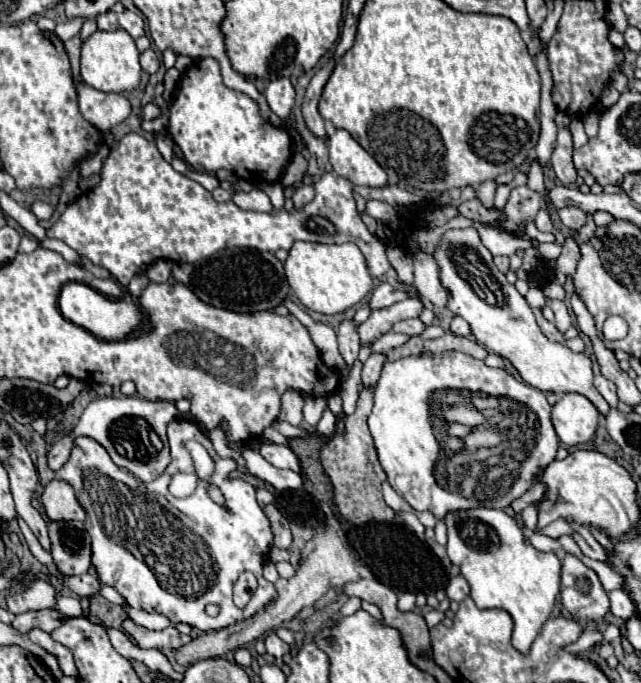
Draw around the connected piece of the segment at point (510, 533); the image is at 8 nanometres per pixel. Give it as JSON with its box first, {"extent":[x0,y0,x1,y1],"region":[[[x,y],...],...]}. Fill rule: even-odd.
{"extent":[443,507,561,653],"region":[[[475,507],[467,511],[451,511],[443,517],[447,525],[447,555],[471,587],[471,599],[481,609],[505,609],[513,621],[513,647],[527,653],[541,631],[541,625],[551,617],[559,595],[561,561],[555,553],[537,551],[525,543],[525,535],[517,521],[501,509]]]}

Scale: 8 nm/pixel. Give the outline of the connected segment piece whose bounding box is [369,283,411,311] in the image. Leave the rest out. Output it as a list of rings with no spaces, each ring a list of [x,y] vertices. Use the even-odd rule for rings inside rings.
[[[381,283],[381,285],[373,291],[373,295],[371,295],[371,299],[369,299],[369,307],[371,307],[371,311],[383,309],[383,307],[391,307],[393,303],[403,301],[405,297],[411,297],[411,295],[393,289],[389,283]]]

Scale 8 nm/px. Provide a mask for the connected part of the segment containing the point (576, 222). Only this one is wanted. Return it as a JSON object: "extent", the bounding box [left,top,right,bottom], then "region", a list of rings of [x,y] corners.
{"extent":[559,207,587,231],"region":[[[575,207],[559,209],[559,217],[561,217],[563,225],[567,225],[571,231],[579,231],[587,223],[587,213],[585,211],[579,211]]]}

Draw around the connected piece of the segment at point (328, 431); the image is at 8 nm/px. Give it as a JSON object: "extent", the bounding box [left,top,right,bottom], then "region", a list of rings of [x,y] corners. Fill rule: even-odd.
{"extent":[317,407,335,435],"region":[[[325,407],[323,417],[321,417],[321,421],[317,423],[317,431],[319,431],[321,435],[333,435],[333,433],[335,433],[335,415],[331,413],[329,407]]]}

